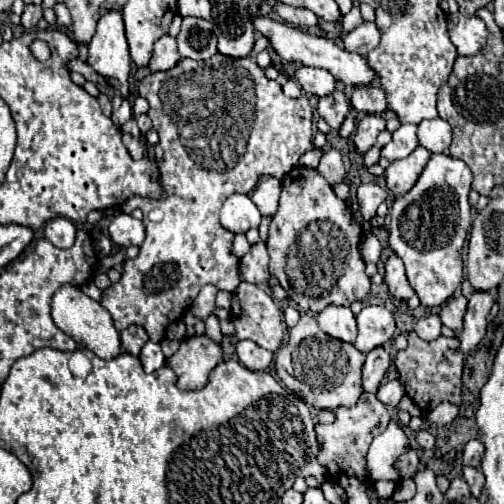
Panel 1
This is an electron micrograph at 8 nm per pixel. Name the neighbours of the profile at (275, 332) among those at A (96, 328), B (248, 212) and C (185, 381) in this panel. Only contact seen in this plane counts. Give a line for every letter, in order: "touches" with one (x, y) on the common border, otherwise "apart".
A: apart
B: apart
C: apart

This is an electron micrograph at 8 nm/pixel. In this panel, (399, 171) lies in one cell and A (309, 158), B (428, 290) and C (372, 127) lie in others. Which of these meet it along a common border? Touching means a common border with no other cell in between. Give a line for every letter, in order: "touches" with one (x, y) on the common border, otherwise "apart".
A: apart
B: touches (417, 177)
C: apart

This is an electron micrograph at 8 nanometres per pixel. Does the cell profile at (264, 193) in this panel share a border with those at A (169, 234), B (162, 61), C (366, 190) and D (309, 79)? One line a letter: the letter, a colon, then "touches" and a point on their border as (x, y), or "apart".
A: touches (261, 178)
B: apart
C: apart
D: apart

